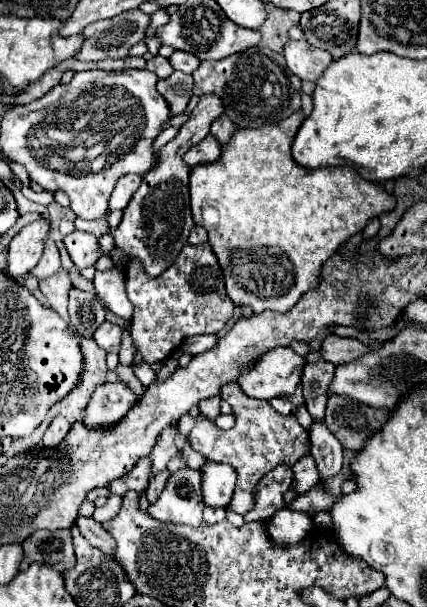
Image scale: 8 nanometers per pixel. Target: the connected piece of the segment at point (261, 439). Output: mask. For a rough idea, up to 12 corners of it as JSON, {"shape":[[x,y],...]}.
{"shape":[[223,386],[237,418],[201,415],[191,448],[237,470],[229,506],[245,514],[255,486],[311,448],[295,416]]}

